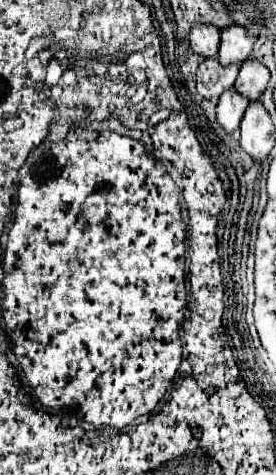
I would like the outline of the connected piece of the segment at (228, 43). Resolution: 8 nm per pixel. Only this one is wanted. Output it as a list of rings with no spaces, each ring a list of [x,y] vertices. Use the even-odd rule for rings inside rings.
[[[229,26],[221,30],[221,46],[219,46],[219,62],[221,64],[241,64],[253,52],[253,36],[243,26]]]

